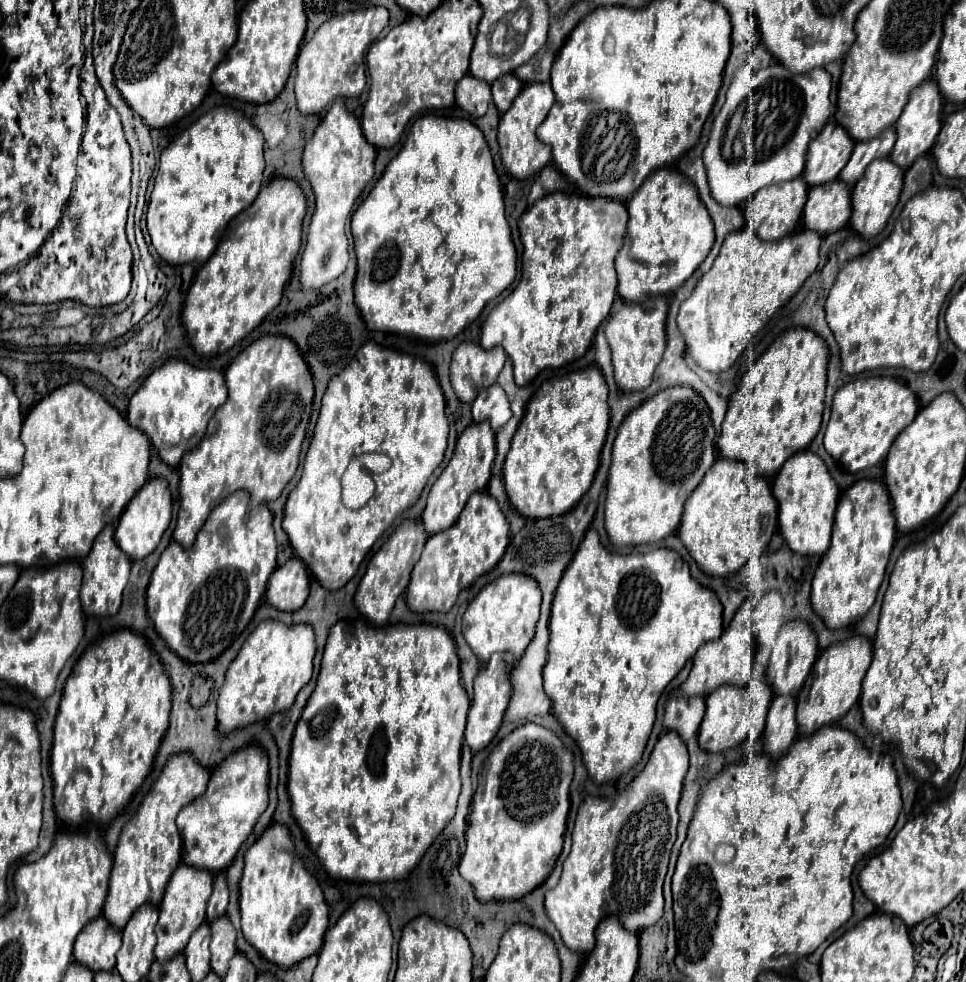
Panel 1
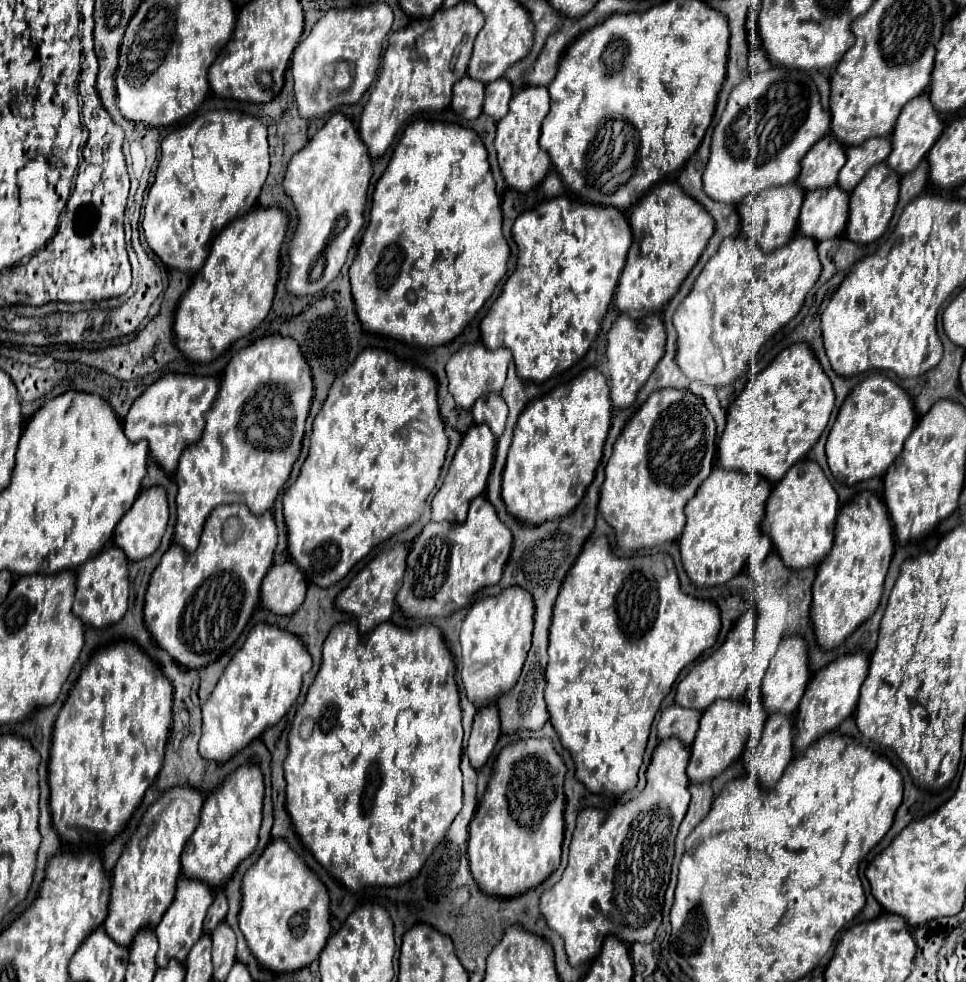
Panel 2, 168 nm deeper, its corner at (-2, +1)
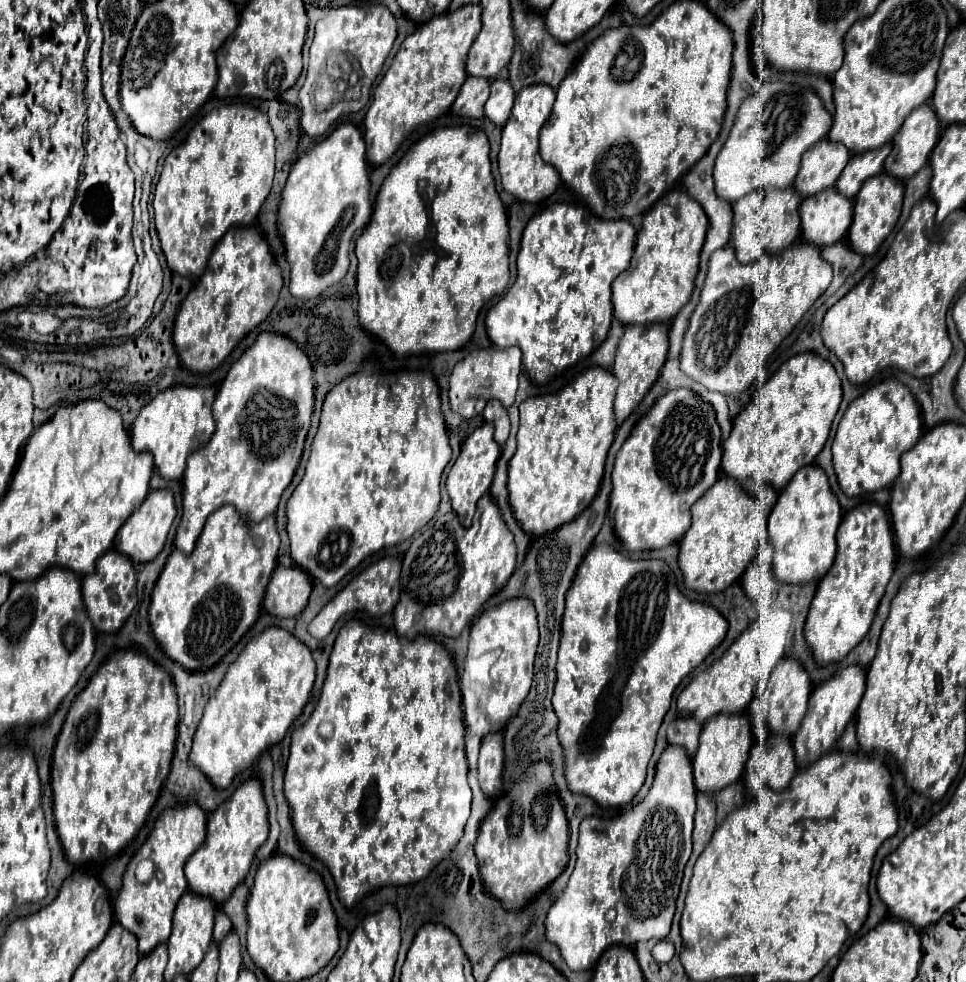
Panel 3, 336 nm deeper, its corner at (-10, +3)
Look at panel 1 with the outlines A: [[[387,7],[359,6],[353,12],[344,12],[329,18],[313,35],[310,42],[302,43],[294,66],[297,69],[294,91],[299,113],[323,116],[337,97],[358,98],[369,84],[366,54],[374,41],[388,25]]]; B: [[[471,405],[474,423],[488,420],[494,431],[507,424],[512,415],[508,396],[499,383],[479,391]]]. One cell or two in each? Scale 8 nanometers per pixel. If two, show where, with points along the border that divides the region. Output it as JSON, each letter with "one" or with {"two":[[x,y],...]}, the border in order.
{"A":"one","B":"one"}

